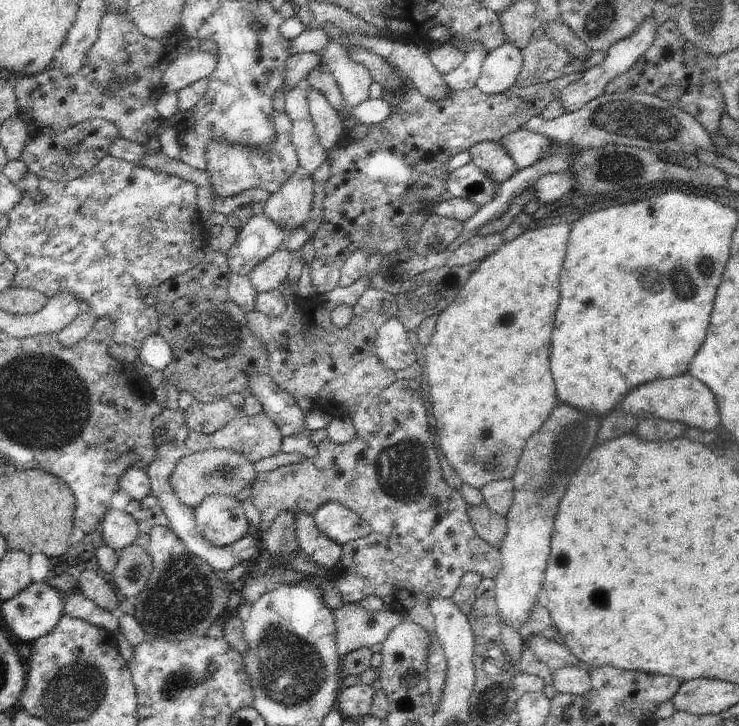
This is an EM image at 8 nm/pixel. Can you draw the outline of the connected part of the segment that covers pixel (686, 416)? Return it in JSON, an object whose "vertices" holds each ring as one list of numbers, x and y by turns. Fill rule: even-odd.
{"vertices":[[690,373,684,376,653,380,638,386,622,400,620,409,624,413,634,414,637,418,652,416,657,419,682,422,686,426,704,428,704,430,714,430,720,424,720,412,718,412,712,390,704,382,690,376]]}

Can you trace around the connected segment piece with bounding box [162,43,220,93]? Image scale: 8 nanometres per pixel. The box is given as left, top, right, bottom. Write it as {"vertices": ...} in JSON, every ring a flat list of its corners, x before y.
{"vertices":[[192,45,188,52,180,54,164,72,162,86,167,93,179,93,198,80,209,77,220,60,220,52,202,52]]}

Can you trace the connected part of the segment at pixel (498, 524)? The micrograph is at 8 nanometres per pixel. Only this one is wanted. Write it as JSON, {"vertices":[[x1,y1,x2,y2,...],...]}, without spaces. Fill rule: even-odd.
{"vertices":[[469,505,468,516,470,516,476,534,489,542,490,546,502,550,502,541,507,531,507,517,494,513,485,505]]}

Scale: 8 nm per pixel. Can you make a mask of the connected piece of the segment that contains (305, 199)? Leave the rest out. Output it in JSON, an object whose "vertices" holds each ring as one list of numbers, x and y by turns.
{"vertices":[[299,166,290,180,268,198,263,208,264,214,280,224,280,228,289,236,304,227,310,219,313,186,312,175]]}

